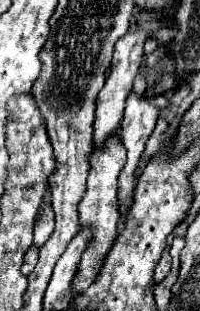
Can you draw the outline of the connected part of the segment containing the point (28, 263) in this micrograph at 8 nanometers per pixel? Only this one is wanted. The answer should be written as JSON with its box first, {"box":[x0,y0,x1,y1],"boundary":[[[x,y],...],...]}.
{"box":[21,245,37,275],"boundary":[[[31,245],[31,247],[29,247],[29,251],[25,253],[21,273],[23,273],[23,275],[29,275],[29,273],[35,269],[35,263],[37,263],[37,247],[35,247],[35,245]]]}

